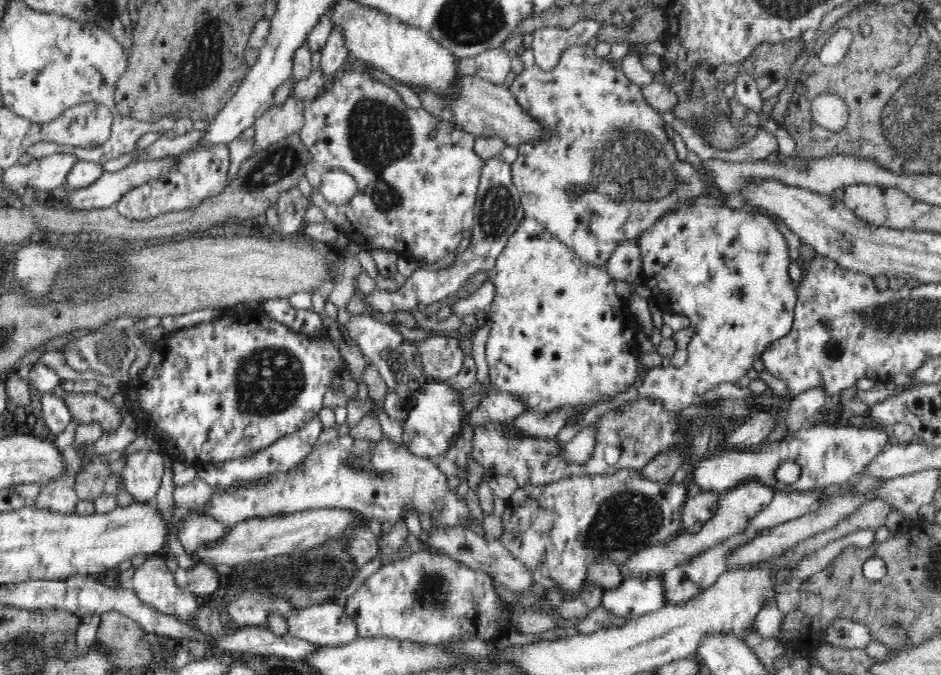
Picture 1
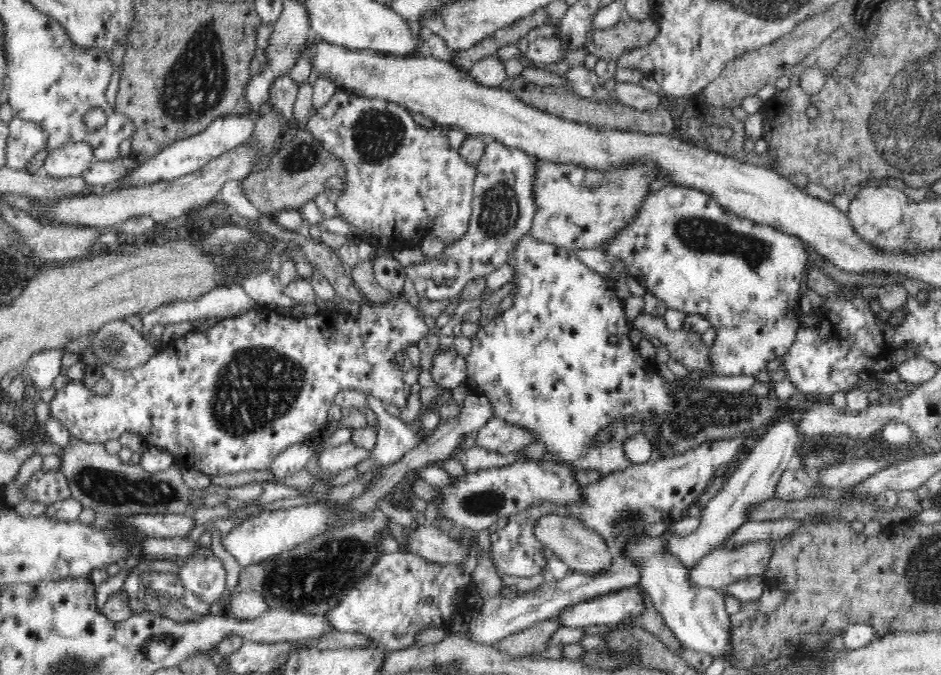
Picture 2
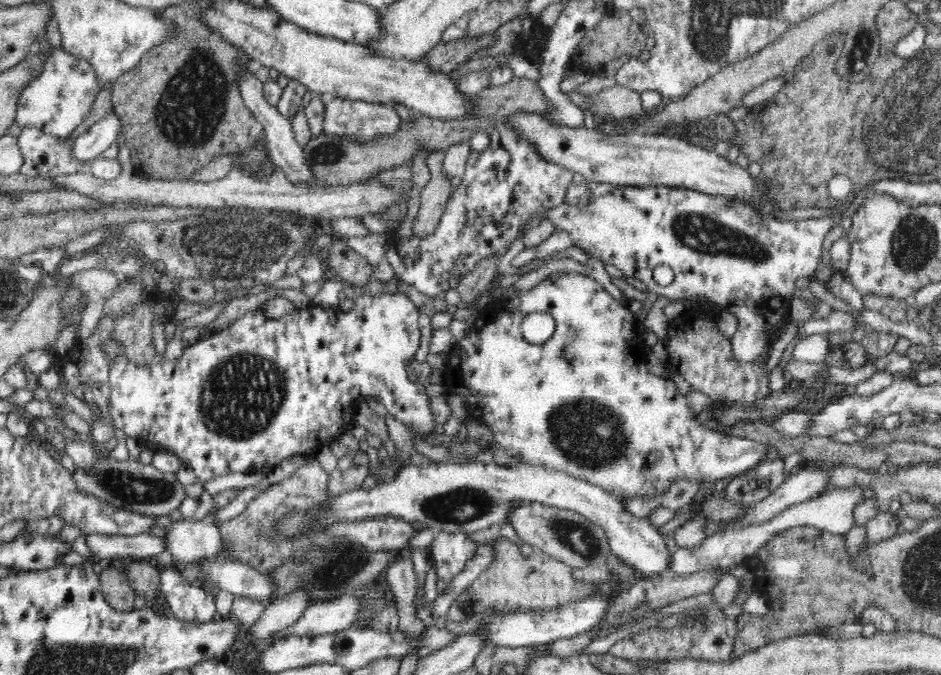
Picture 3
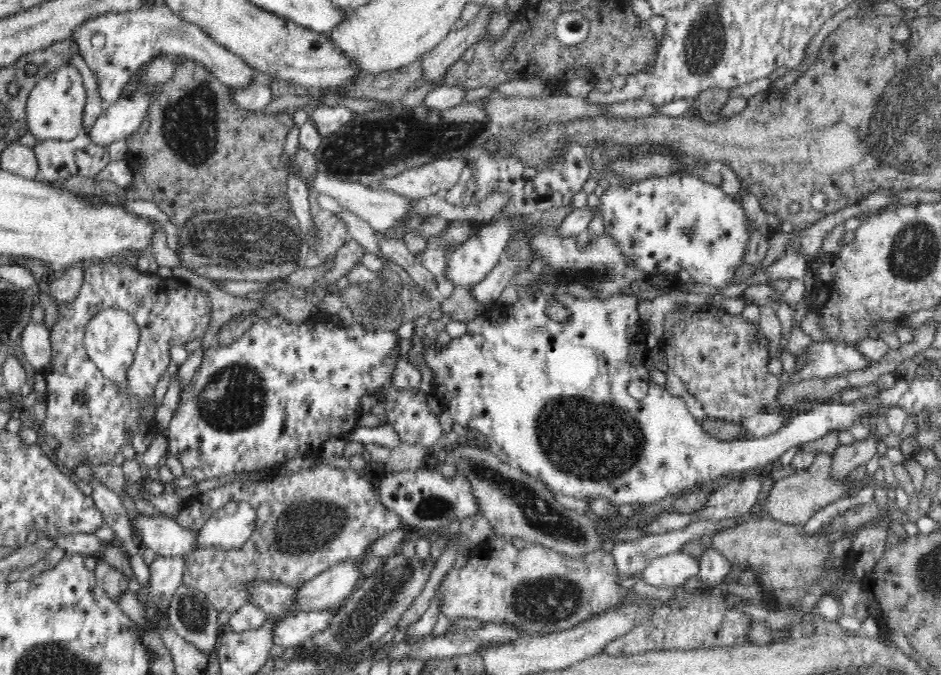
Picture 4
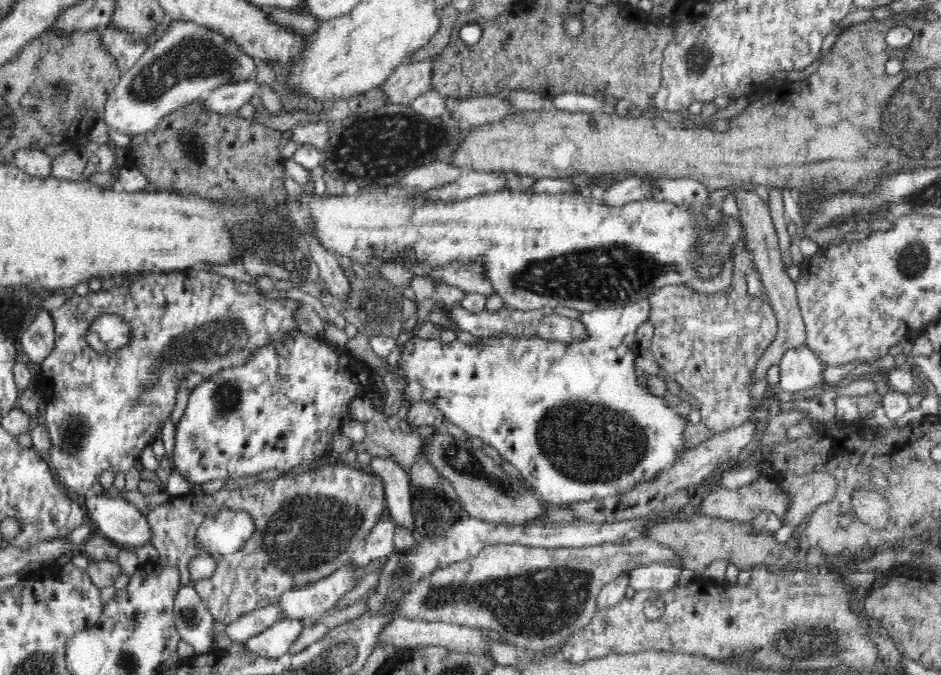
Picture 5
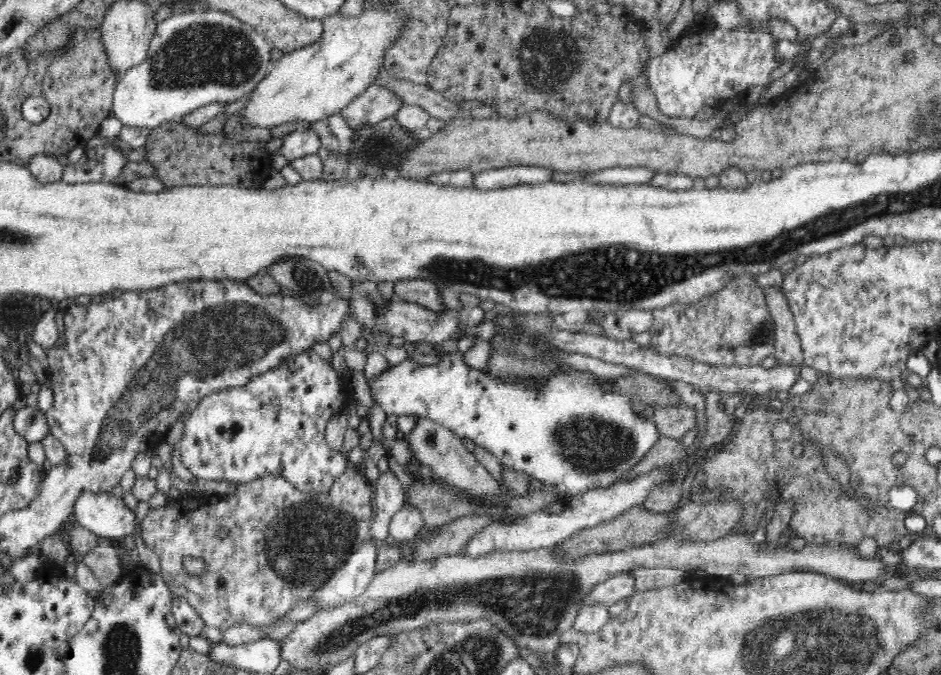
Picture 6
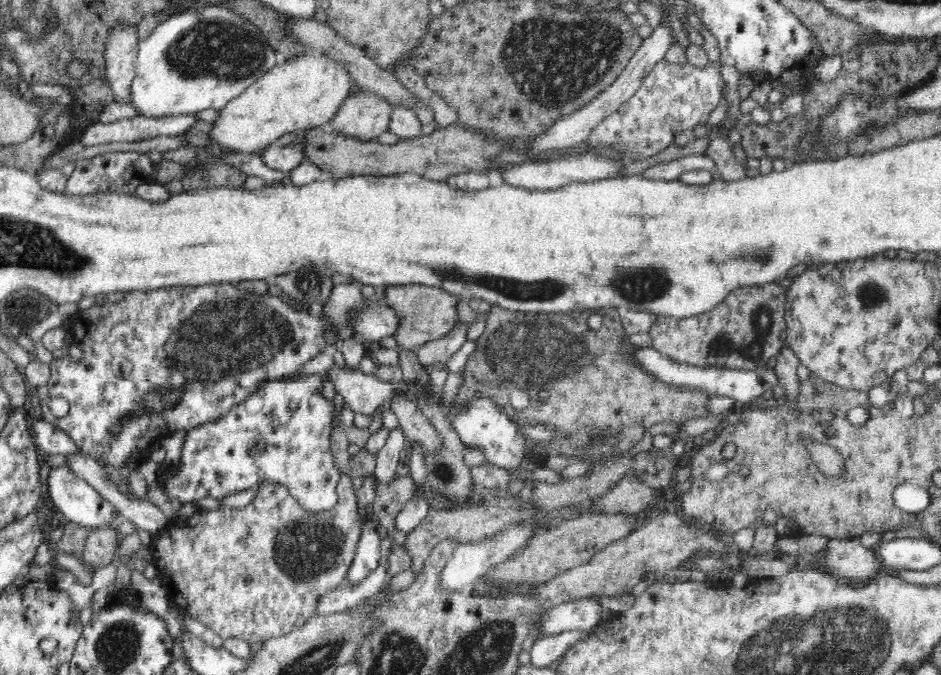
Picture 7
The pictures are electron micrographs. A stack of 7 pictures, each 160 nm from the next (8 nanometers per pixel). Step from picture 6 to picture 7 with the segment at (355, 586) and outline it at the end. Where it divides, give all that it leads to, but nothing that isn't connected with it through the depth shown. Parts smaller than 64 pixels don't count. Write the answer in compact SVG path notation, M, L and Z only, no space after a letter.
M361 530L355 558L347 573L346 585L360 584L368 574L372 574L378 568L382 556L381 537L382 532Z

